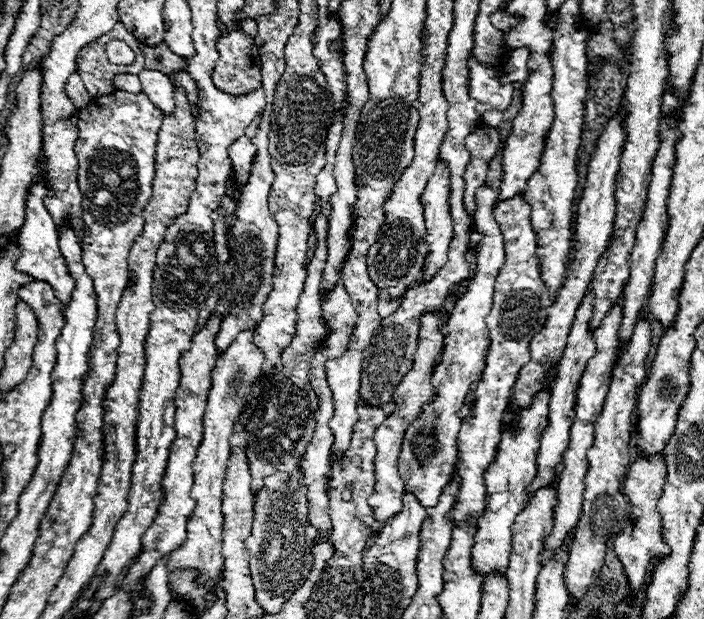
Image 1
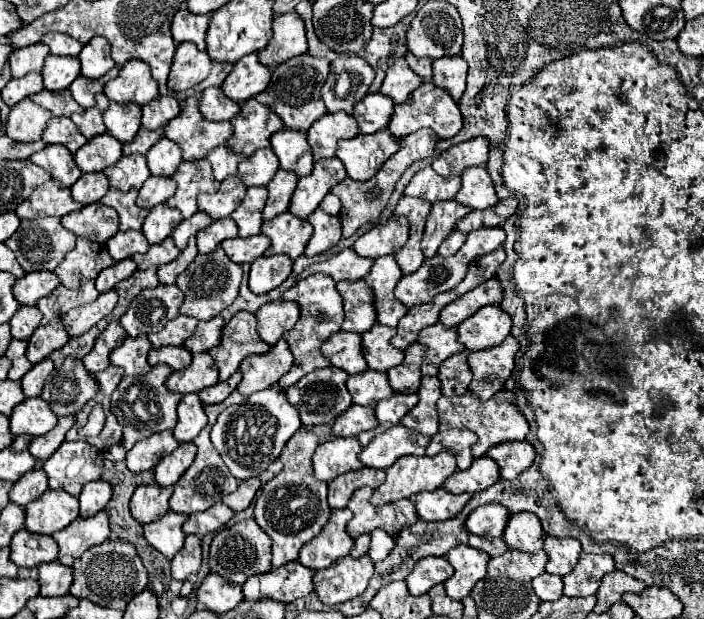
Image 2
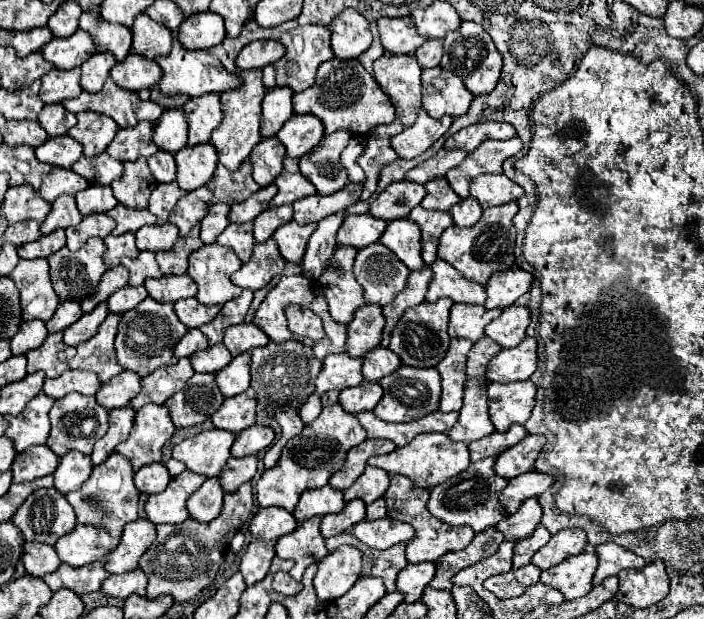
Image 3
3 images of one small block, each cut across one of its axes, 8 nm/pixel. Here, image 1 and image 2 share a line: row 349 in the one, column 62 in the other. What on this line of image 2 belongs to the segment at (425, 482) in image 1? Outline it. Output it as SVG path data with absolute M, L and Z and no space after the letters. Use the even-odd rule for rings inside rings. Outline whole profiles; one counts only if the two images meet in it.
M64 442L50 460L44 462L44 470L50 478L52 490L66 490L72 496L78 496L82 492L82 486L98 480L104 468L104 456L102 452L84 442Z

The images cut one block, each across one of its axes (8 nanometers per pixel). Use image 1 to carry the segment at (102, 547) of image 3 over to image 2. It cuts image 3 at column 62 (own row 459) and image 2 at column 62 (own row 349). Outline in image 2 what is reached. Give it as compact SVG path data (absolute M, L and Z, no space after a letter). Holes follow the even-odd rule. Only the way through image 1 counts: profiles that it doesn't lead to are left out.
M60 562L40 564L40 594L42 596L64 596L68 594L68 588L72 584L72 568L62 566Z

